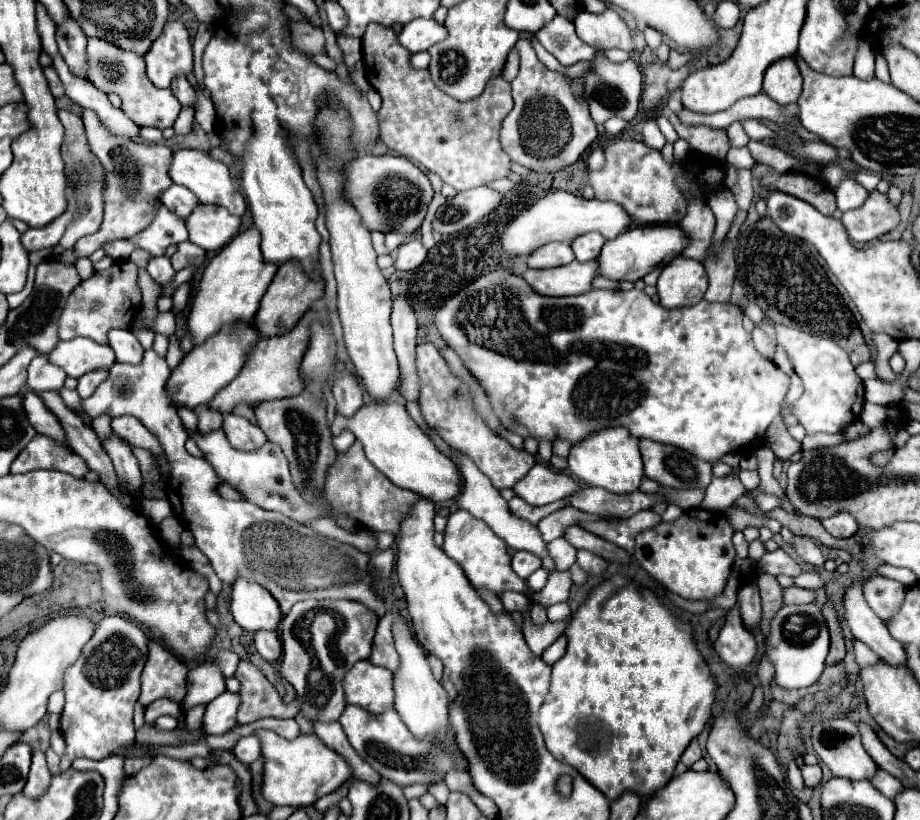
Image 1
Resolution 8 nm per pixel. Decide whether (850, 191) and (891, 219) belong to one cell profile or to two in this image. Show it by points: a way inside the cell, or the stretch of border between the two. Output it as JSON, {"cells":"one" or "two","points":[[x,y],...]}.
{"cells":"two","points":[[842,214],[844,212],[847,212],[848,210],[861,208],[864,205],[864,202],[866,202],[866,200],[869,198],[870,191]]}

